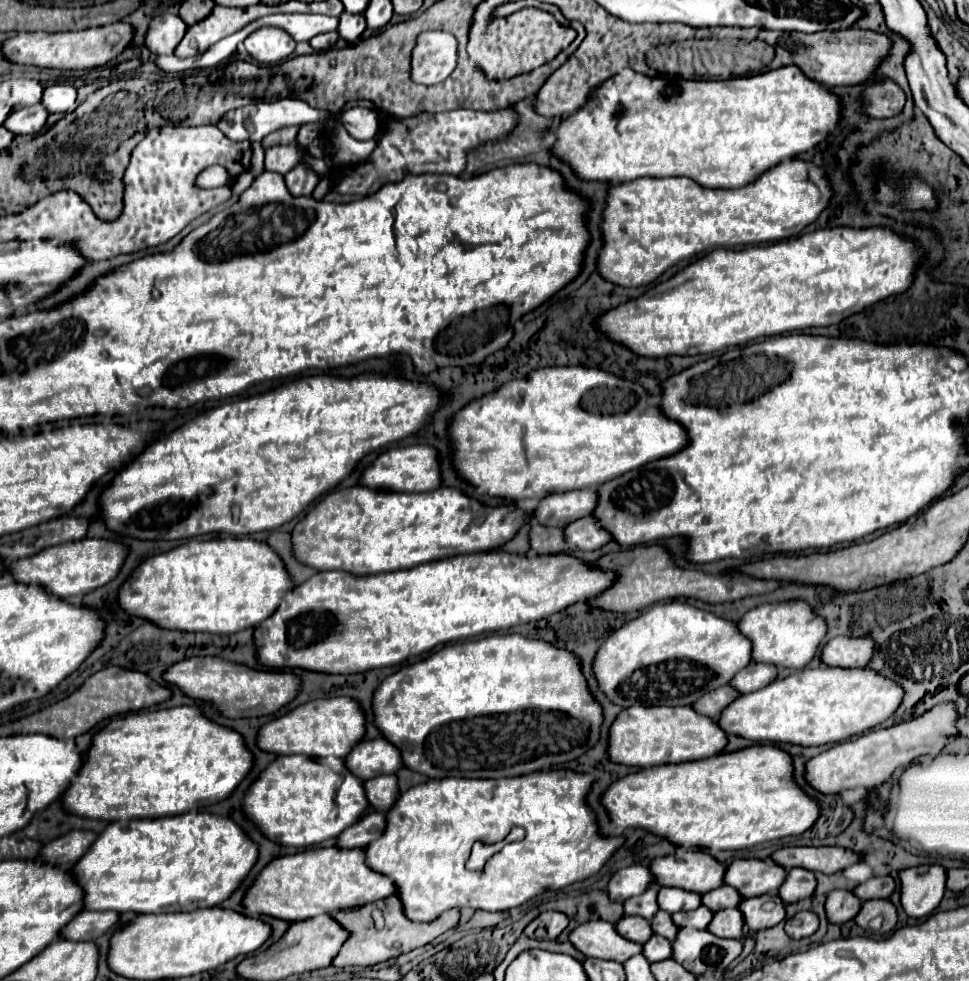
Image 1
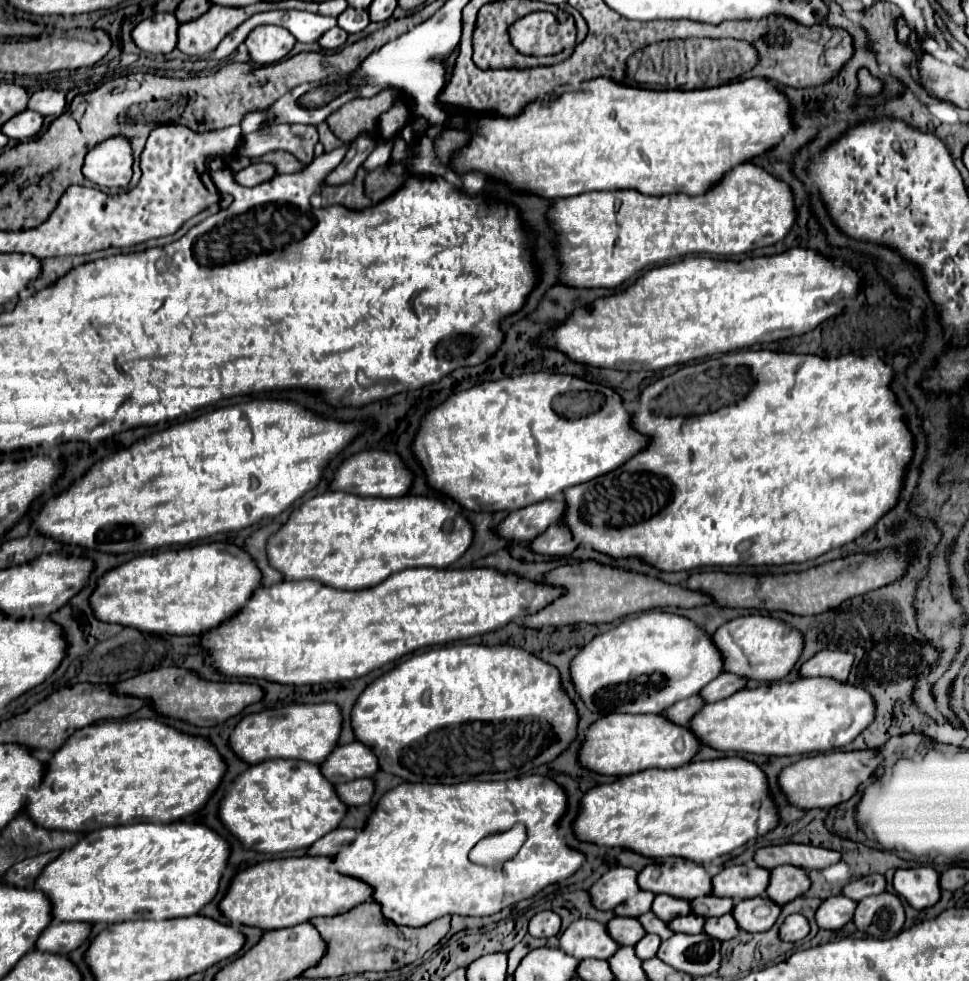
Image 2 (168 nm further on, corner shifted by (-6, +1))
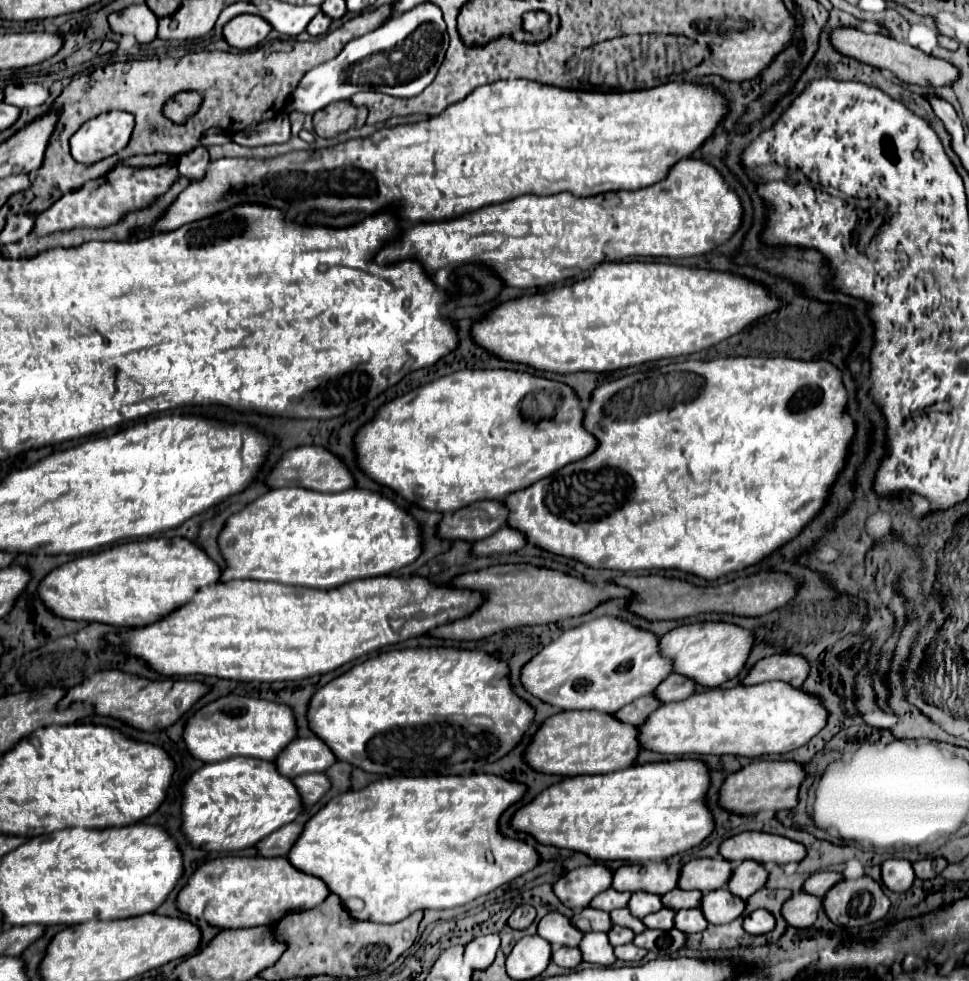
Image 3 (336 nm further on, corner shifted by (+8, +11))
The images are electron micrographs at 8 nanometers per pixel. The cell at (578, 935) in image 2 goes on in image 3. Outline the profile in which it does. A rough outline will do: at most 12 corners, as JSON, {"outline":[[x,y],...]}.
{"outline":[[552,911],[538,923],[538,935],[552,947],[576,947],[584,933]]}

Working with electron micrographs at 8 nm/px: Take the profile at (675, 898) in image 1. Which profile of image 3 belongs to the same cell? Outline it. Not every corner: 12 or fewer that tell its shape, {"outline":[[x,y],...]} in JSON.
{"outline":[[636,891],[628,909],[644,919],[662,909],[662,897]]}

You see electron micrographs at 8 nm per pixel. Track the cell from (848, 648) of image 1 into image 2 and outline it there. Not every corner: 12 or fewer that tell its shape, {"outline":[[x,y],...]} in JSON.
{"outline":[[820,651],[798,669],[800,677],[844,681],[854,657]]}

